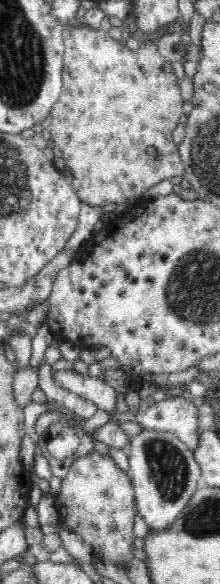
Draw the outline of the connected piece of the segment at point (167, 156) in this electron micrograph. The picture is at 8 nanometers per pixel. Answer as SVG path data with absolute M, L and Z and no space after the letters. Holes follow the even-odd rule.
M66 26L64 28L64 46L65 46L65 63L63 64L63 72L61 75L61 94L57 99L57 102L53 105L47 118L44 118L42 122L43 128L48 130L51 135L50 144L58 147L62 151L62 158L64 158L65 168L70 181L70 187L76 196L80 199L80 202L85 203L90 207L100 207L105 204L115 203L119 205L130 205L131 201L135 198L142 199L145 197L146 192L159 181L170 180L171 178L178 176L183 177L185 175L184 165L181 161L179 154L179 147L174 144L172 140L172 131L174 131L176 125L178 125L178 119L182 115L182 106L185 101L180 94L180 80L174 75L171 63L165 60L160 54L157 44L144 43L140 45L136 51L128 51L128 47L125 41L114 40L109 33L100 30L99 28L91 28L90 26L73 27ZM148 147L154 147L156 149L158 157L152 157L146 149Z

